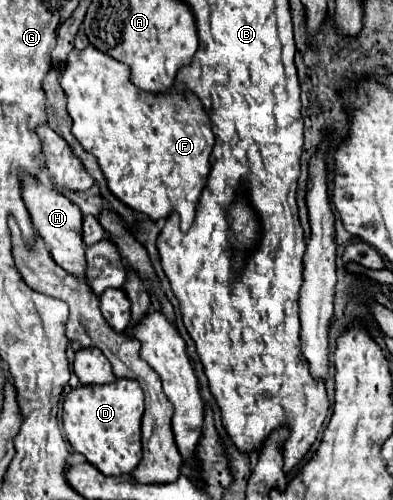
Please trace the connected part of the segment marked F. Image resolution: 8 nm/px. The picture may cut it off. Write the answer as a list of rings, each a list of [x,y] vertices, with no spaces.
[[[93,46],[85,50],[73,50],[67,58],[67,68],[61,76],[61,88],[67,96],[67,110],[73,118],[73,134],[81,146],[97,158],[97,164],[107,180],[107,186],[115,198],[119,198],[127,208],[145,214],[153,222],[167,218],[169,214],[179,214],[181,232],[185,234],[195,216],[195,206],[209,174],[209,156],[213,148],[213,132],[207,112],[193,94],[181,94],[173,90],[171,94],[151,94],[137,88],[129,80],[129,66],[97,52]]]

